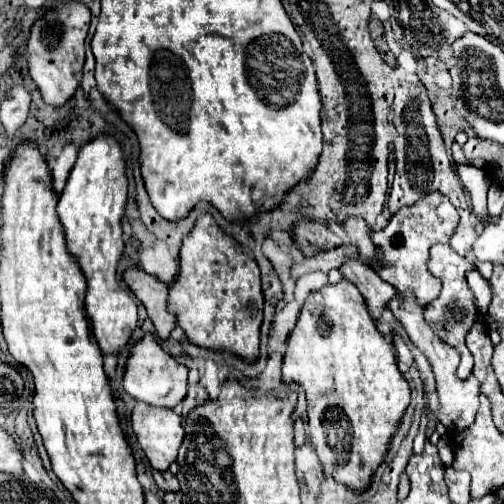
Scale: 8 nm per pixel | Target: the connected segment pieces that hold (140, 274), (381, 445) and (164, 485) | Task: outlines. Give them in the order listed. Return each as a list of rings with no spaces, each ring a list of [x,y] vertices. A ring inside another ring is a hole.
[[[138,266],[126,268],[124,280],[132,288],[132,292],[138,296],[138,300],[142,300],[142,304],[146,306],[148,316],[154,322],[158,336],[162,340],[166,340],[170,336],[172,328],[176,326],[176,316],[172,312],[168,312],[168,308],[166,308],[168,286]]]
[[[340,280],[334,286],[322,286],[308,294],[286,342],[282,378],[288,384],[298,382],[306,390],[310,440],[324,472],[354,490],[364,490],[370,484],[374,470],[382,464],[388,442],[410,404],[410,386],[398,370],[392,342],[376,328],[376,320],[368,314],[364,298],[352,282]]]
[[[154,470],[154,480],[156,480],[158,488],[162,488],[166,492],[168,490],[178,490],[178,480],[170,472],[158,472],[158,470]]]

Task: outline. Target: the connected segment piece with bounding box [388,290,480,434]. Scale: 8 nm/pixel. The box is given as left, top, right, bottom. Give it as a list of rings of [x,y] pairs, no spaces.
[[[406,290],[406,292],[398,292],[396,294],[396,302],[388,302],[388,308],[394,312],[394,316],[404,324],[404,330],[408,334],[408,338],[412,340],[414,346],[418,346],[432,370],[434,370],[434,376],[436,376],[436,388],[438,388],[438,400],[442,404],[440,408],[440,414],[438,414],[438,420],[442,422],[442,426],[448,430],[448,432],[454,432],[454,434],[460,434],[464,432],[472,422],[474,422],[474,416],[478,412],[478,394],[480,394],[480,382],[476,380],[476,376],[470,376],[468,380],[460,380],[456,376],[456,368],[458,368],[458,362],[460,362],[460,354],[456,348],[448,346],[442,338],[438,338],[434,334],[434,330],[430,328],[430,324],[424,320],[424,308],[416,302],[416,296],[412,294],[412,290]]]

